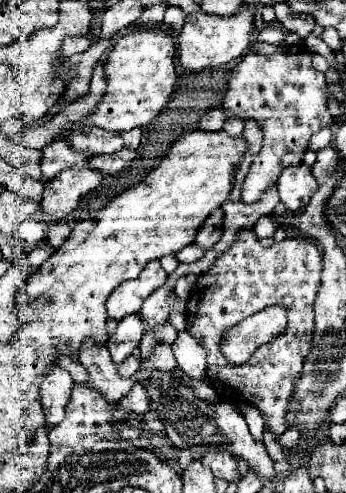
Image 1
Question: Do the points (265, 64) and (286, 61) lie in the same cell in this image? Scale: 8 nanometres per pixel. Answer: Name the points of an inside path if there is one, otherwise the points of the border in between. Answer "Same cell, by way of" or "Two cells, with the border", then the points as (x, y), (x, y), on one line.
Same cell, by way of (275, 67)

